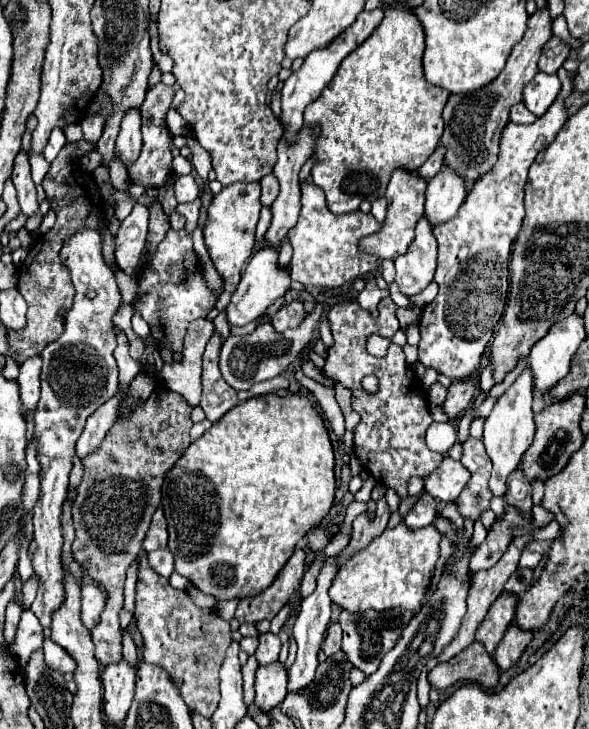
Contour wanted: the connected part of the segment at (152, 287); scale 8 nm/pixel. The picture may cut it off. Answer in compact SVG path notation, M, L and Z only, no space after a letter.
M169 229L155 251L155 257L141 271L139 289L133 299L135 311L137 313L141 311L143 319L151 327L151 335L159 343L171 343L173 351L181 351L187 325L193 319L205 317L215 307L215 301L217 297L207 287L203 273L195 261L191 237L185 233L185 229L183 231Z

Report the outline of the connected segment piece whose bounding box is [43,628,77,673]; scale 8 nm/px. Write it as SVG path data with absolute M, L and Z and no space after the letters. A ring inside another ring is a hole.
M50 628L44 629L44 641L43 641L43 651L45 651L45 663L55 669L55 671L61 671L61 673L73 673L77 663L75 659L63 649L59 647L57 643L53 643L50 639Z

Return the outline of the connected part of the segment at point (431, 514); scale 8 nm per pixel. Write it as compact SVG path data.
M423 493L409 511L409 515L405 517L405 525L411 529L423 529L431 525L435 517L437 517L437 501L431 495Z

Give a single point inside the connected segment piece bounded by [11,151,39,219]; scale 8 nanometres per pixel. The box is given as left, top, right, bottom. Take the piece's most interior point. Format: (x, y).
(21, 177)

